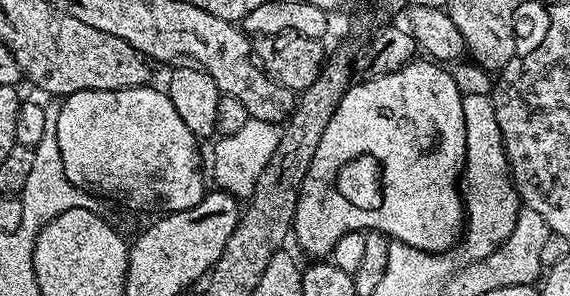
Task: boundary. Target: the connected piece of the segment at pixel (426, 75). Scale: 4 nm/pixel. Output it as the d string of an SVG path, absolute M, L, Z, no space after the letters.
M415 58L409 64L404 64L399 70L382 76L370 75L366 84L355 82L343 94L343 102L331 114L331 122L327 122L327 130L323 130L323 138L319 138L319 146L315 149L315 158L311 158L311 166L301 183L297 209L293 219L292 235L297 236L297 244L306 252L309 258L325 258L332 253L335 242L343 238L348 232L365 232L372 230L381 232L390 241L406 244L424 252L448 253L453 243L460 241L463 236L465 222L465 206L461 202L461 189L459 177L461 169L465 166L465 147L467 146L467 130L463 122L463 102L461 97L463 89L457 85L457 80L448 72L448 67L434 62L429 58Z

